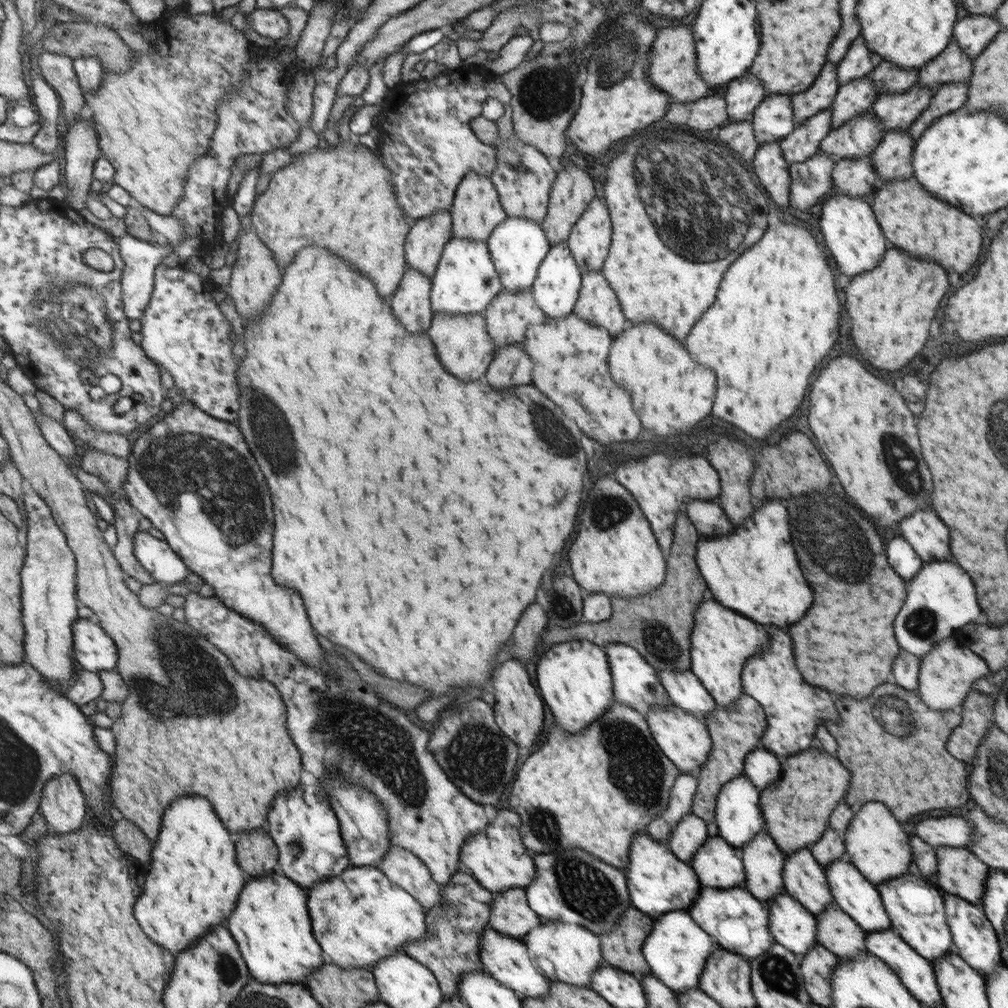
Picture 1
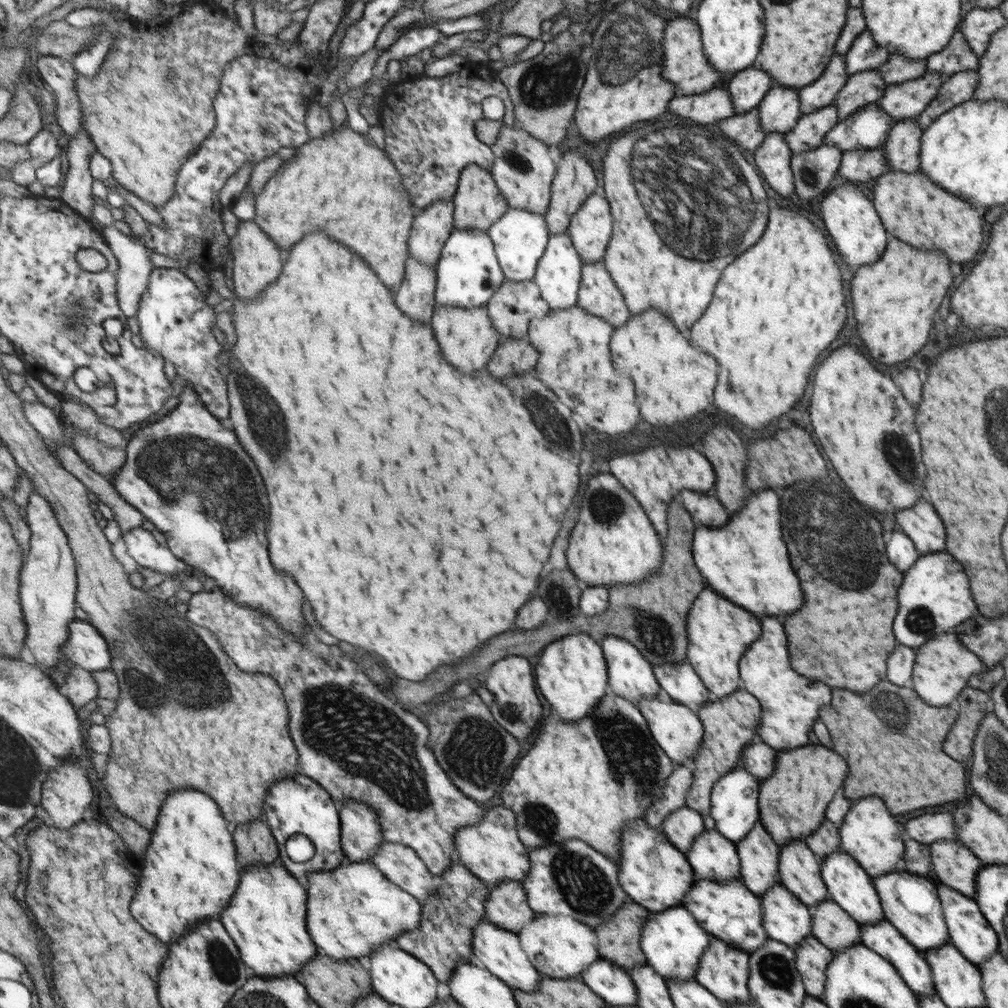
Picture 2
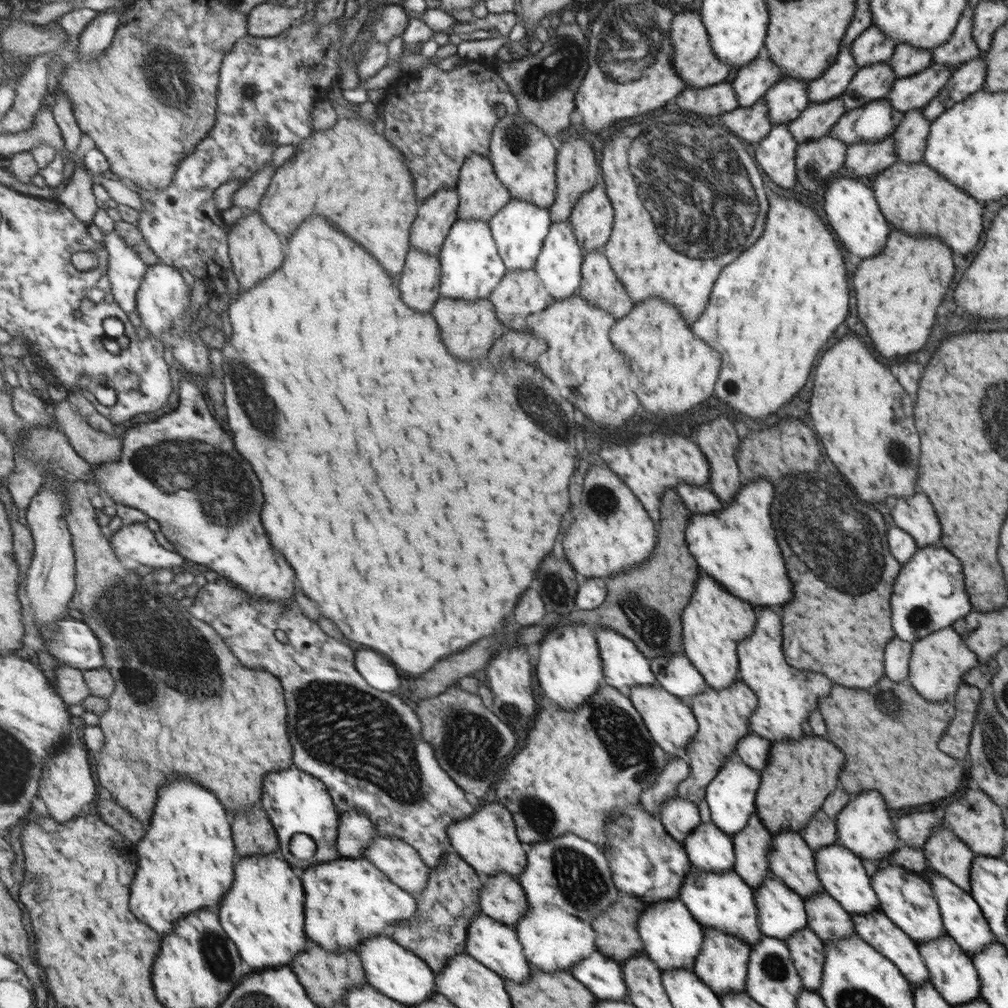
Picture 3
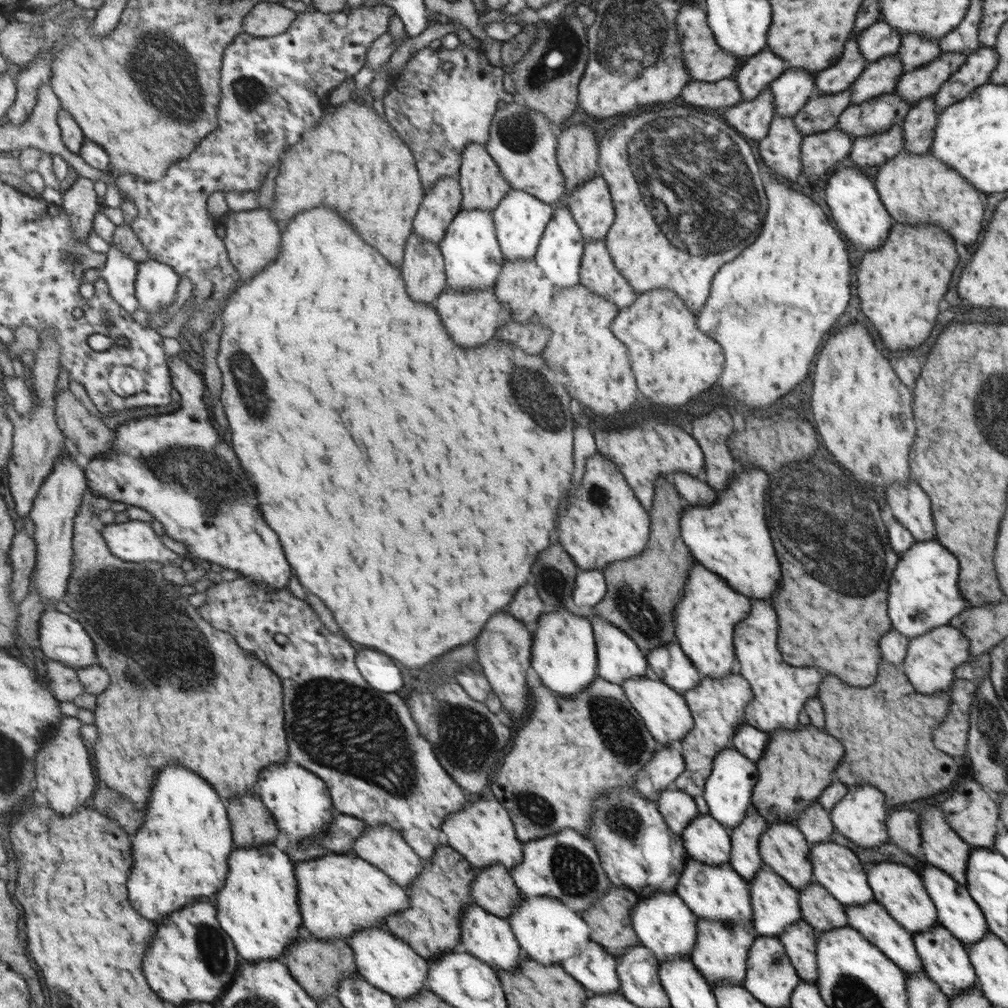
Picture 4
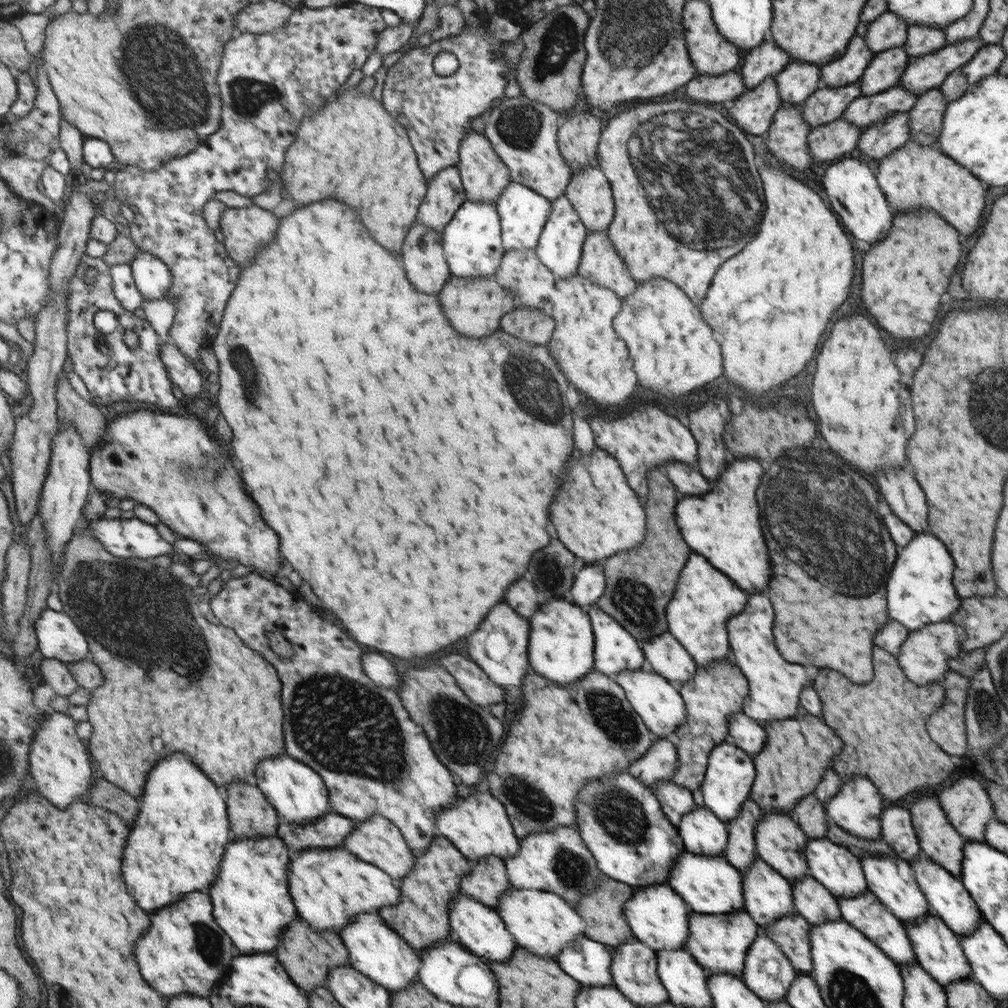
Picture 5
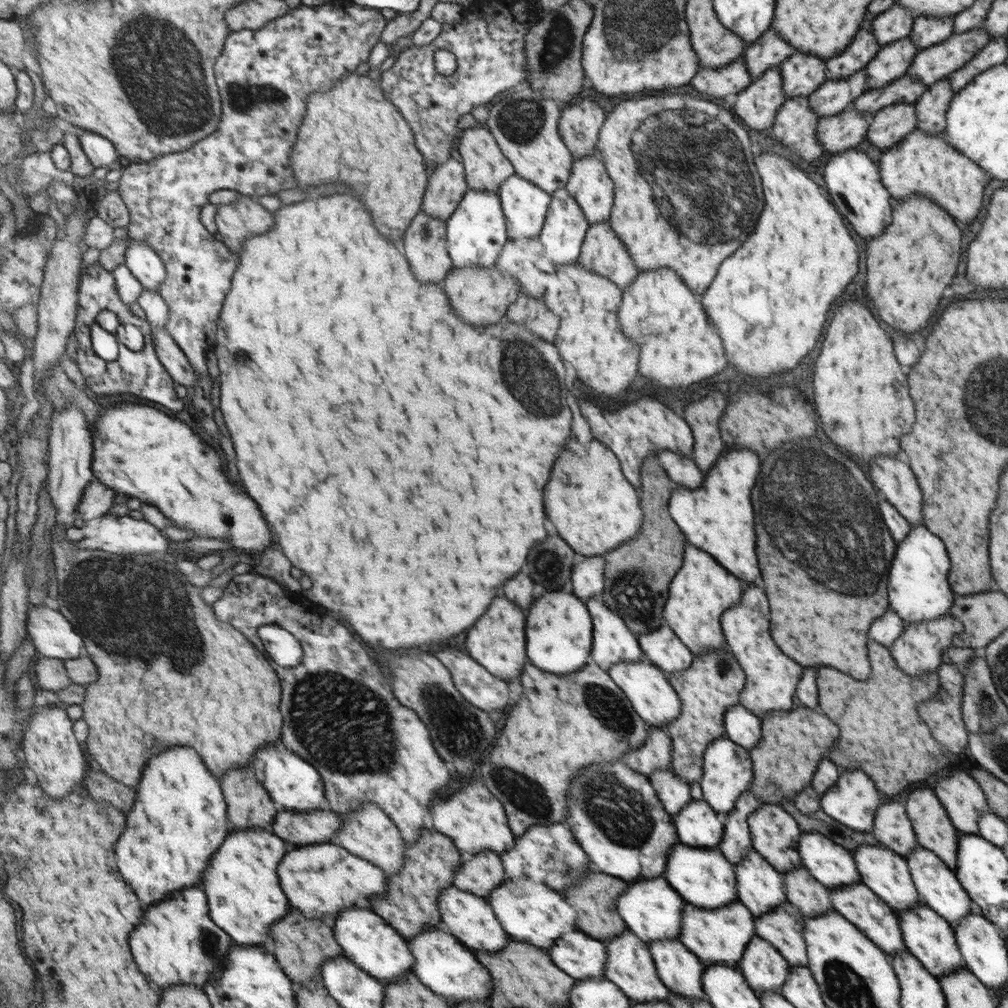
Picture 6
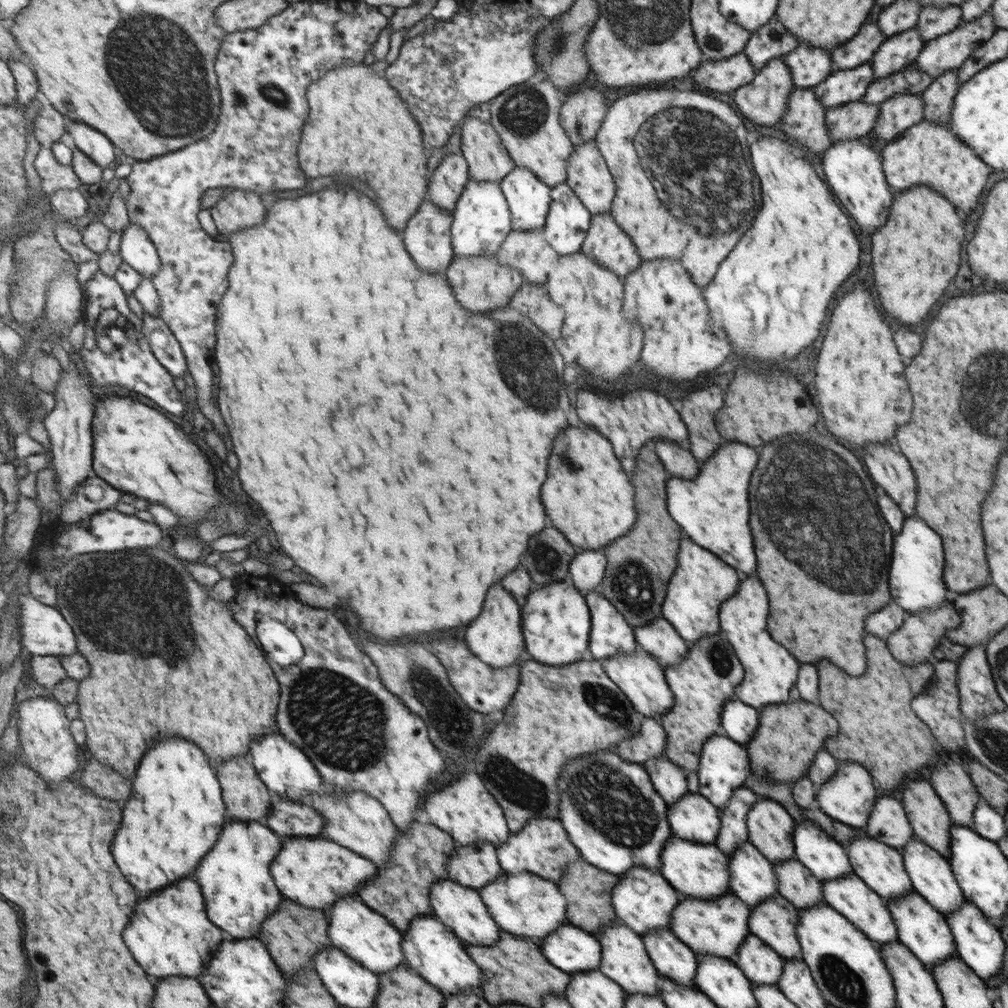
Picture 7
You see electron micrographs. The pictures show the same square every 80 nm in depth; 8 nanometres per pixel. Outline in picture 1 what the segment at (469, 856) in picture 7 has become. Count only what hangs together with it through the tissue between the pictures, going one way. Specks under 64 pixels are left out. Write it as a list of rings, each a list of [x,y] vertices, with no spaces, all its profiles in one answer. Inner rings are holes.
[[[511,887],[492,893],[489,927],[523,941],[528,932],[541,924],[541,918],[528,907],[527,892]]]

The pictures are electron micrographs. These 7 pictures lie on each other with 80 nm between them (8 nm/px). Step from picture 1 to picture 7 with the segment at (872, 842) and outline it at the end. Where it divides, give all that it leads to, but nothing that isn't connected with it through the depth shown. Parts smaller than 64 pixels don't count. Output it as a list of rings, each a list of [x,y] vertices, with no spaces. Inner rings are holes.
[[[841,762],[839,768],[834,770],[824,783],[816,788],[814,796],[815,804],[820,811],[843,824],[865,828],[875,800],[875,788],[871,784],[867,770],[855,762]]]

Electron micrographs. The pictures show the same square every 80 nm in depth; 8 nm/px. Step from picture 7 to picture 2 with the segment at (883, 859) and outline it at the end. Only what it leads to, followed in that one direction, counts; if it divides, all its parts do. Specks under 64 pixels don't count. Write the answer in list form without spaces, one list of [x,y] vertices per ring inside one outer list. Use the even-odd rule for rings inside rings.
[[[901,870],[901,874],[893,871],[885,875],[877,875],[874,883],[884,918],[904,935],[909,944],[914,945],[921,954],[944,946],[943,942],[947,940],[948,930],[945,930],[946,924],[943,924],[944,918],[941,918],[942,906],[939,906],[938,894],[935,894],[935,886],[931,882],[921,878],[921,875],[905,876],[905,870]]]

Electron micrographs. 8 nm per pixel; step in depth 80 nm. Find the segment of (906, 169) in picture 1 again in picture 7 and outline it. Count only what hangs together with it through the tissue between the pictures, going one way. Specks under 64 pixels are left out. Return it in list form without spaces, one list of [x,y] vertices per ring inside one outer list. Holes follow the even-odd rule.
[[[958,69],[942,72],[933,78],[924,92],[920,94],[924,102],[922,118],[932,123],[948,123],[953,98],[959,85]]]

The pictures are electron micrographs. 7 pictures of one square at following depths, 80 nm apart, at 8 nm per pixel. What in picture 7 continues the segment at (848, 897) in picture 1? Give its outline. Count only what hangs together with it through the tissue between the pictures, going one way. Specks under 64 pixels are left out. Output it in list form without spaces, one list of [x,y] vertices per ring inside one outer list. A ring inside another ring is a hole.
[[[803,819],[795,823],[795,831],[792,832],[792,843],[795,849],[794,858],[805,868],[808,868],[819,882],[853,873],[848,861],[847,849],[839,844],[833,836],[819,828],[812,820]]]

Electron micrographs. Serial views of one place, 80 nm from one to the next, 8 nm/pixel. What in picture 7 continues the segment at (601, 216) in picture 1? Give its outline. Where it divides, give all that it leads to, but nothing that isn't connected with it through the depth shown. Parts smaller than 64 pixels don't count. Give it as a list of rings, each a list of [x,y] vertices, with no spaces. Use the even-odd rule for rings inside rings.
[[[594,139],[572,147],[568,158],[567,183],[592,215],[610,210],[614,180]]]

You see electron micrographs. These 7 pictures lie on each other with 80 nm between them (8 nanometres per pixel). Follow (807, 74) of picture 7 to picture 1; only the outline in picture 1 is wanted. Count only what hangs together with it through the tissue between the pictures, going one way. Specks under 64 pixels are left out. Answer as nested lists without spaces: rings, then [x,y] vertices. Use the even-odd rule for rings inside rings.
[[[768,94],[752,112],[752,125],[759,145],[781,140],[795,130],[790,95]]]

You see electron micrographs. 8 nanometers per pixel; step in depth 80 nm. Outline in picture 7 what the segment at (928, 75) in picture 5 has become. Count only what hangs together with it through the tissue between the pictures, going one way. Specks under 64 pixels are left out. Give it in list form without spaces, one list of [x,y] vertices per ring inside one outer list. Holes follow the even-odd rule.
[[[989,12],[970,21],[960,21],[952,32],[923,45],[914,63],[931,78],[958,69],[977,47],[991,38],[995,26]]]

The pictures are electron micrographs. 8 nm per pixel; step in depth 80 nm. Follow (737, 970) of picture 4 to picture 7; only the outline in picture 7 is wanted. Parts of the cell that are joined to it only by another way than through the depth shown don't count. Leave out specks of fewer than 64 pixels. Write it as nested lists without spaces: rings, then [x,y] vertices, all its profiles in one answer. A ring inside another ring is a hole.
[[[730,890],[713,900],[699,900],[691,897],[681,897],[681,904],[677,903],[677,912],[673,912],[673,924],[670,931],[675,932],[679,940],[684,941],[694,953],[705,953],[735,960],[736,952],[743,943],[748,931],[748,916],[751,908]]]

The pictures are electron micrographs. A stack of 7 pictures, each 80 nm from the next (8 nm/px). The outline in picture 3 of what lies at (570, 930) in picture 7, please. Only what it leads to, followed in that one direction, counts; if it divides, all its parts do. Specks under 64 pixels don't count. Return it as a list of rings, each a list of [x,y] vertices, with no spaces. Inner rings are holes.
[[[599,951],[592,952],[569,970],[585,988],[600,1000],[627,1001],[627,986],[623,982],[620,963]]]

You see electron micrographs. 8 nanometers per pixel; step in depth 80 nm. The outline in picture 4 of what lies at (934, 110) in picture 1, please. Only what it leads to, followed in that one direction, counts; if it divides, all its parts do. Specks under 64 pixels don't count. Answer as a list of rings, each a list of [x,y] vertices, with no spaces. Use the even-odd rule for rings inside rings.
[[[979,46],[969,53],[964,65],[952,72],[947,82],[941,84],[933,97],[936,114],[950,104],[965,99],[965,96],[969,96],[977,87],[989,82],[996,65],[997,53],[993,48]]]

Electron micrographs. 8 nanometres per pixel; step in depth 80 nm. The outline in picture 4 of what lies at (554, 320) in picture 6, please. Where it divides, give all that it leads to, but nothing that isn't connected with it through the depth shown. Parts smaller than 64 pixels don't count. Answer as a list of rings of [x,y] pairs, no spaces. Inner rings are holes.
[[[534,319],[525,321],[525,324],[513,320],[508,322],[509,324],[504,324],[497,330],[497,340],[511,342],[529,354],[539,354],[545,348],[549,336],[547,328],[541,328]]]

